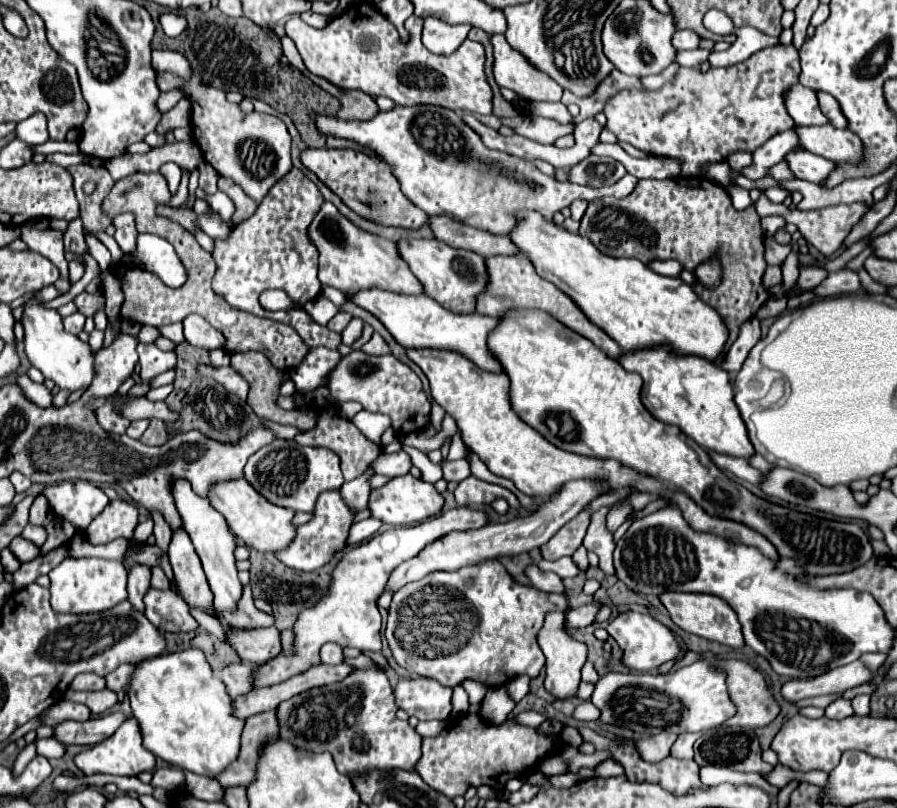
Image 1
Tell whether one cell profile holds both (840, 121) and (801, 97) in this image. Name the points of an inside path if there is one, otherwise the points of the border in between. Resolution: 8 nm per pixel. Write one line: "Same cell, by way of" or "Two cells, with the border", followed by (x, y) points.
Two cells, with the border (817, 93), (816, 98), (820, 110), (822, 111), (822, 114), (825, 116), (825, 119), (827, 119), (829, 123)

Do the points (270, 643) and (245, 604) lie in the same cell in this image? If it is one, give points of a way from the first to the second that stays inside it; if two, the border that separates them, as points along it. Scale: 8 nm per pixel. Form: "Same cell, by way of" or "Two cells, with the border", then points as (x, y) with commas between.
Two cells, with the border (221, 613), (221, 615), (224, 617), (224, 620), (232, 628), (256, 629), (267, 628), (274, 625)

